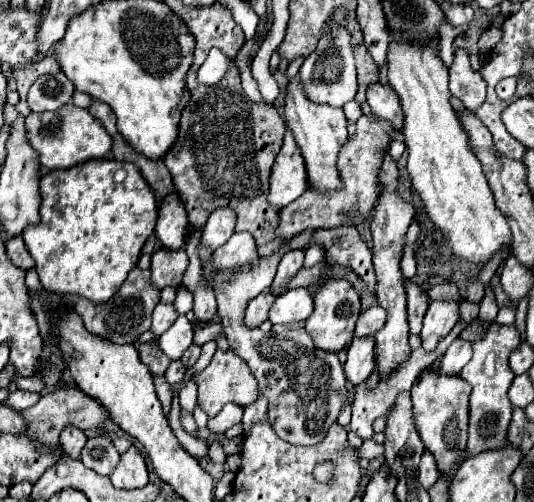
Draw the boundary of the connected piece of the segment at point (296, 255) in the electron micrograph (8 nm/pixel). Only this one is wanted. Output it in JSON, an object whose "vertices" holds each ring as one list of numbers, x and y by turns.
{"vertices":[[290,250,288,254,284,254,284,258,278,264,278,272,276,272,270,288,272,290,286,288,288,280,292,280,296,276,296,272,302,268,302,262,304,262,304,250]]}

